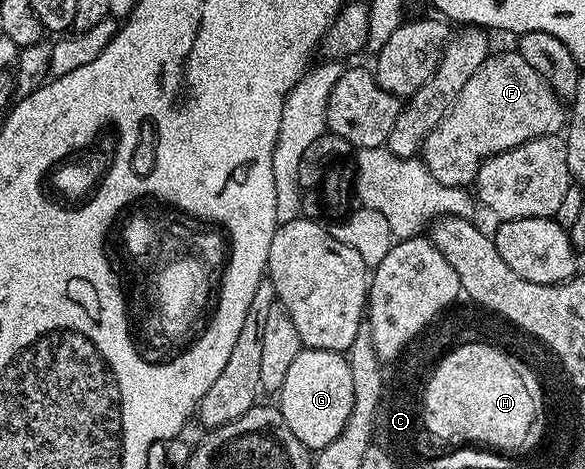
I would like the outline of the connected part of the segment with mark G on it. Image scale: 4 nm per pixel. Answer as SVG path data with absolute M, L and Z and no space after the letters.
M305 347L295 357L279 392L283 421L310 452L321 451L347 425L355 401L355 384L351 381L351 365L340 351L324 351Z

